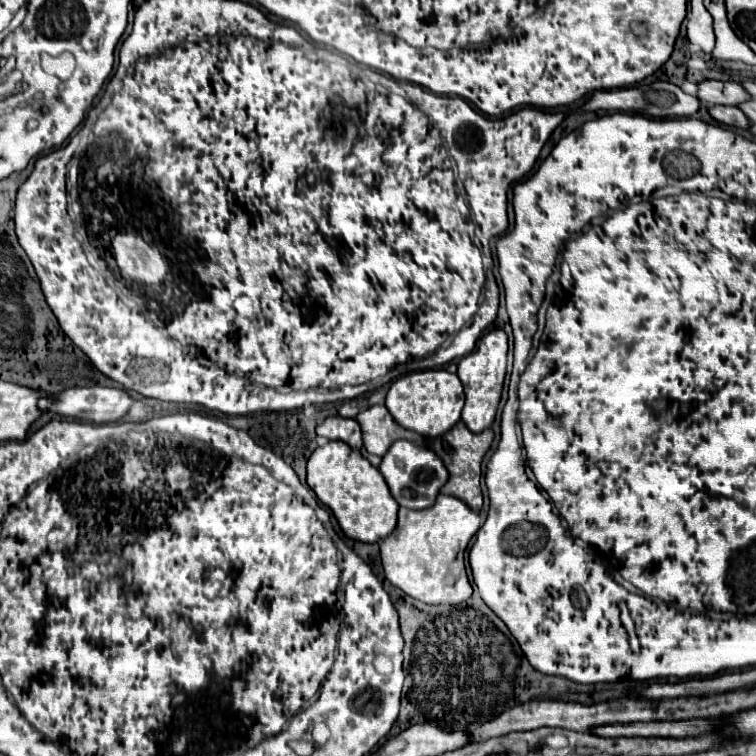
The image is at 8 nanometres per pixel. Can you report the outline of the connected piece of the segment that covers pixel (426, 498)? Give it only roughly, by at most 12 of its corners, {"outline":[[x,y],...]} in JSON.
{"outline":[[399,440],[379,470],[397,504],[433,506],[449,478],[429,448]]}

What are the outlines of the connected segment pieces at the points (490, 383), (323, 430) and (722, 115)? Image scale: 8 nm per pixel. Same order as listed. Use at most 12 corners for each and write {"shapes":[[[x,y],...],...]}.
{"shapes":[[[487,332],[461,358],[461,420],[491,428],[507,370],[507,334]],[[327,416],[317,436],[363,448],[361,426],[353,418]],[[713,106],[711,116],[727,126],[749,130],[749,118],[733,106]]]}

